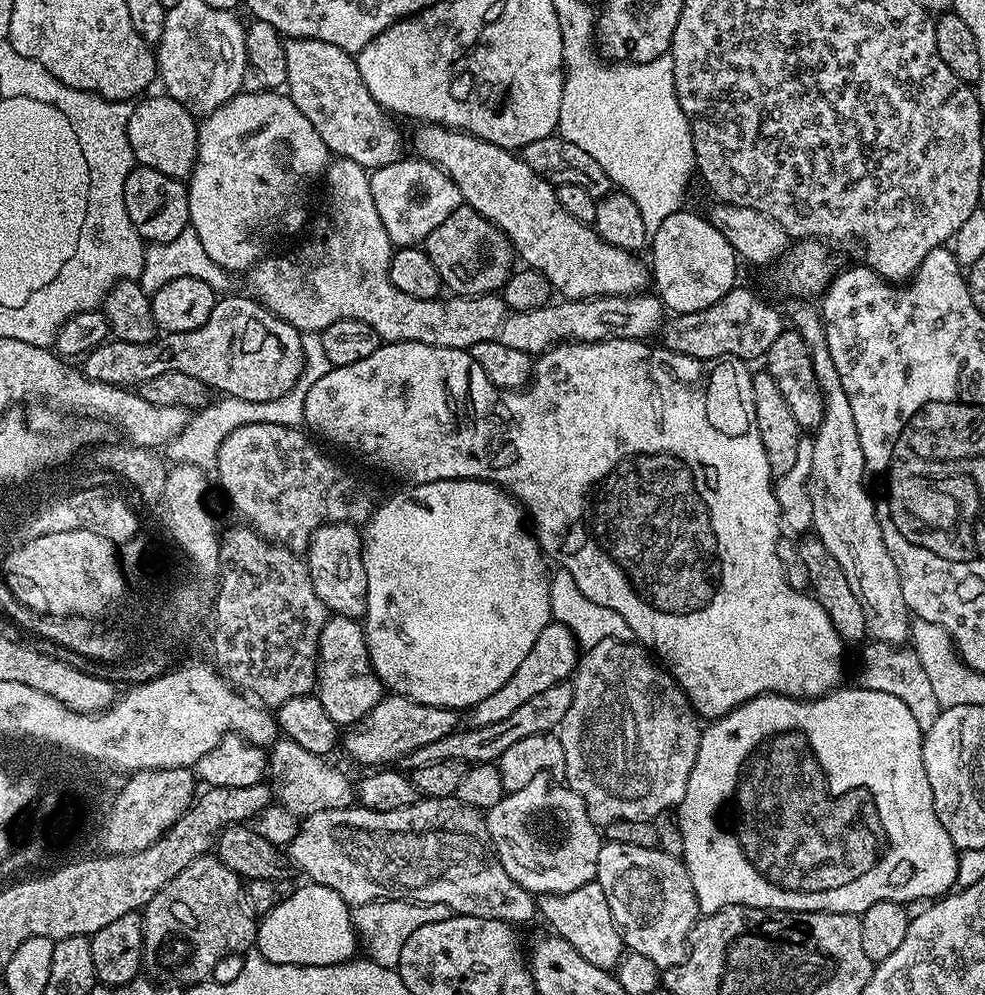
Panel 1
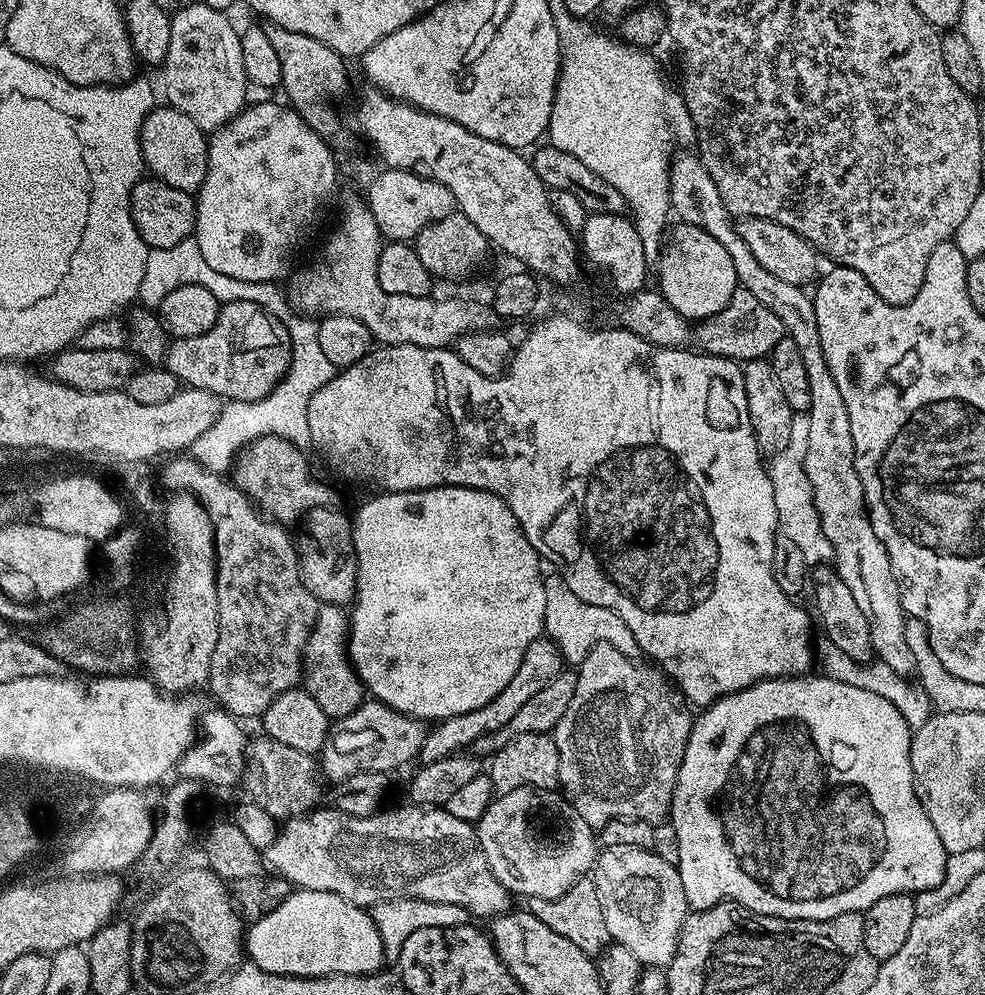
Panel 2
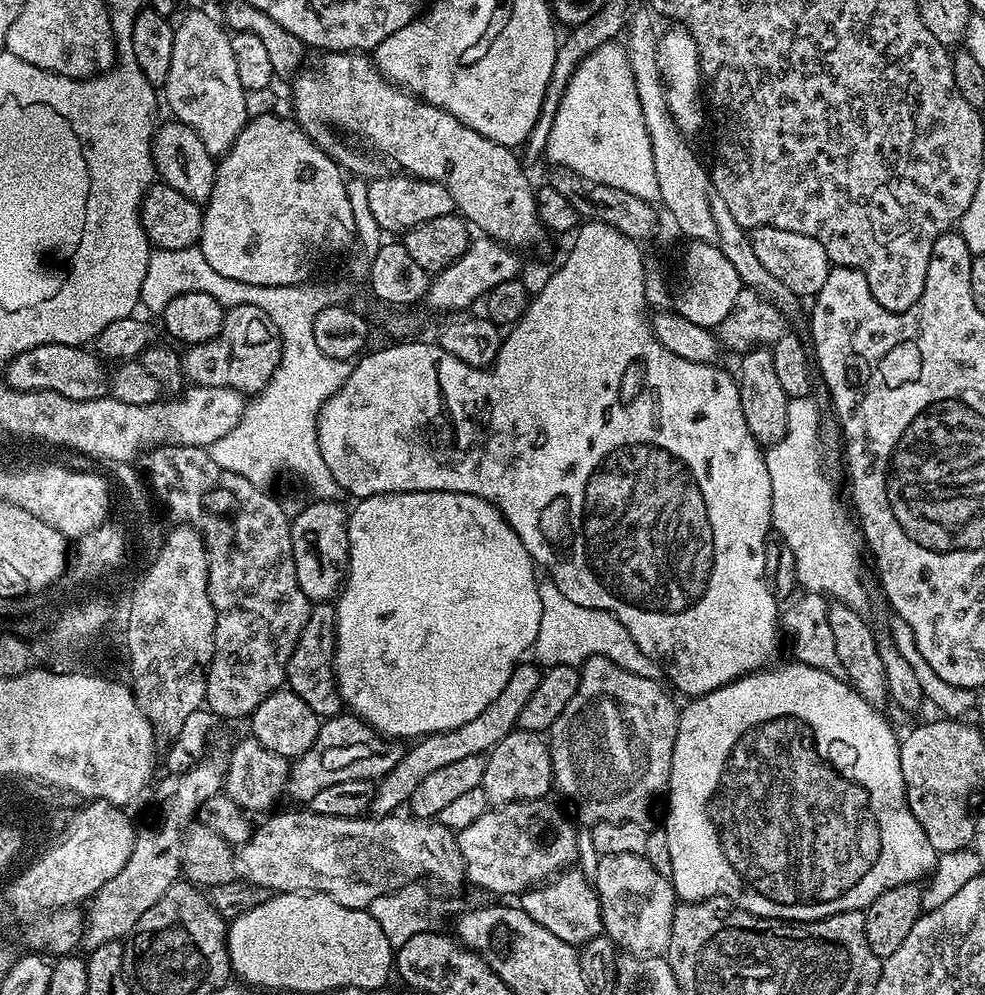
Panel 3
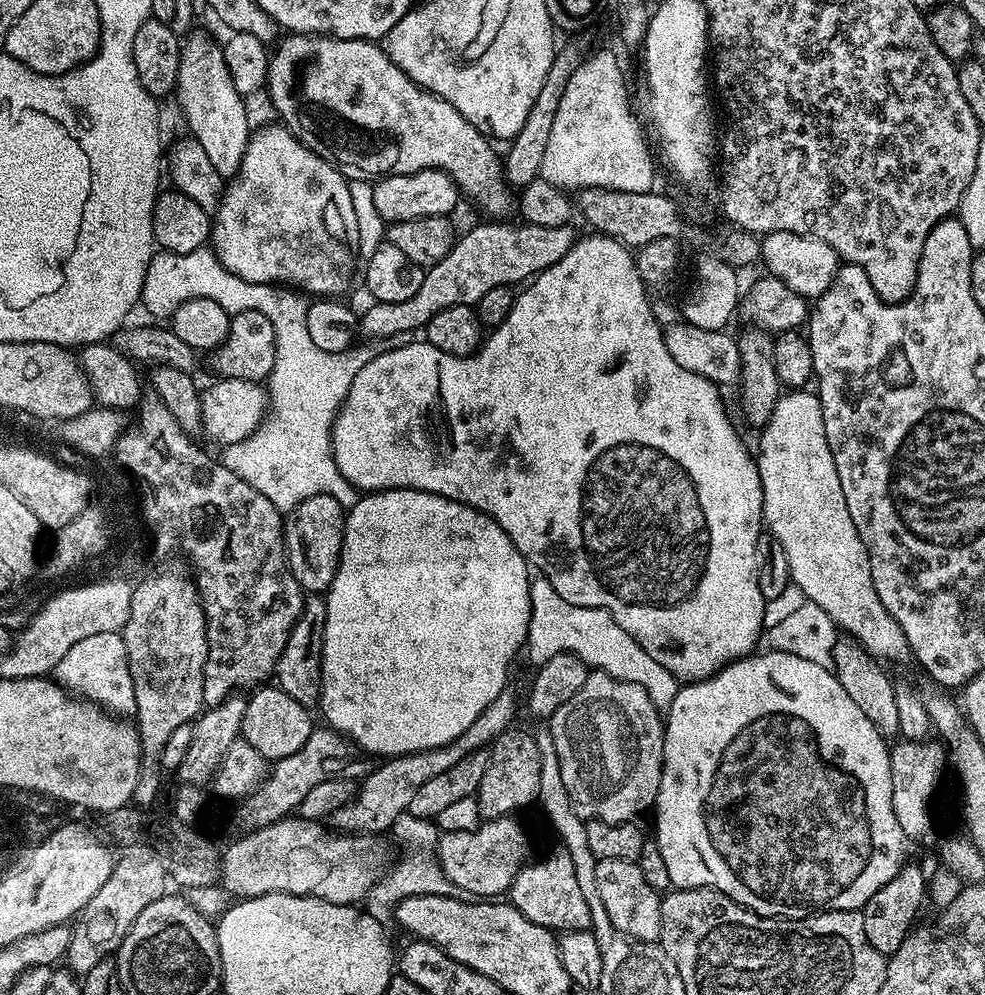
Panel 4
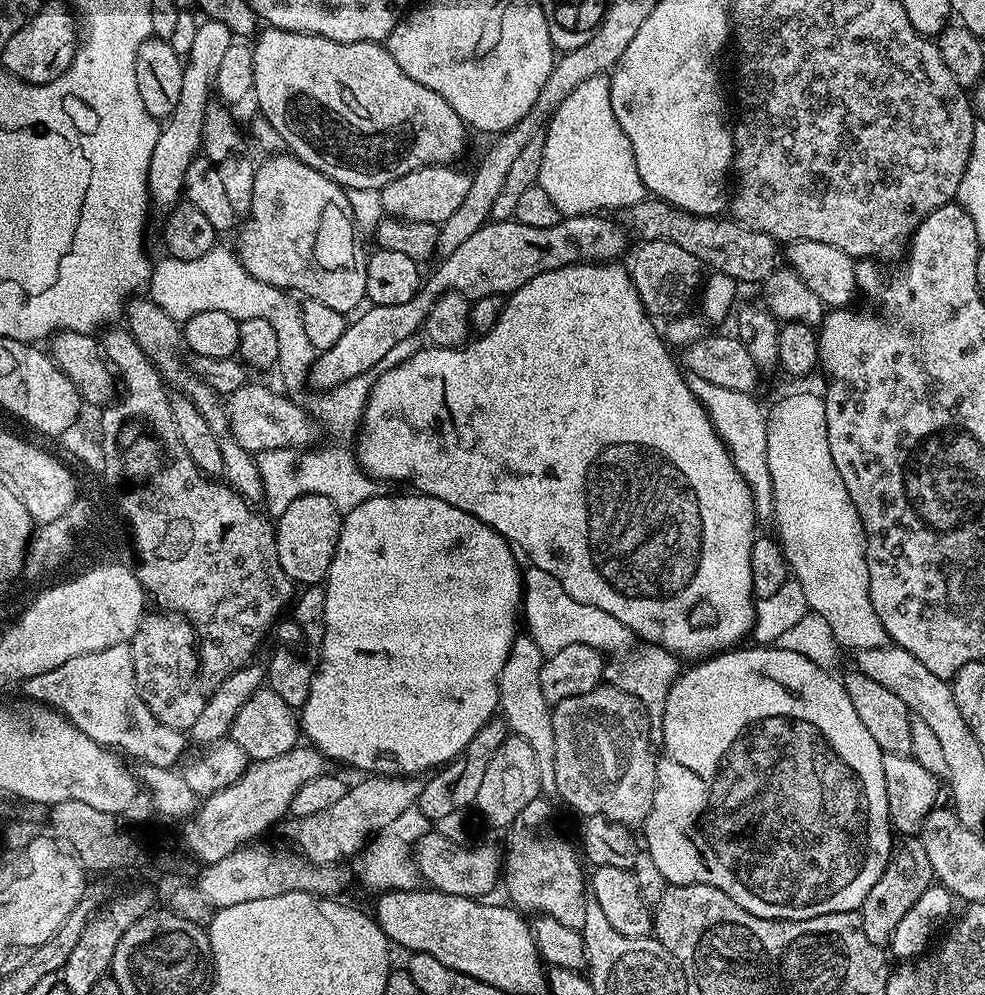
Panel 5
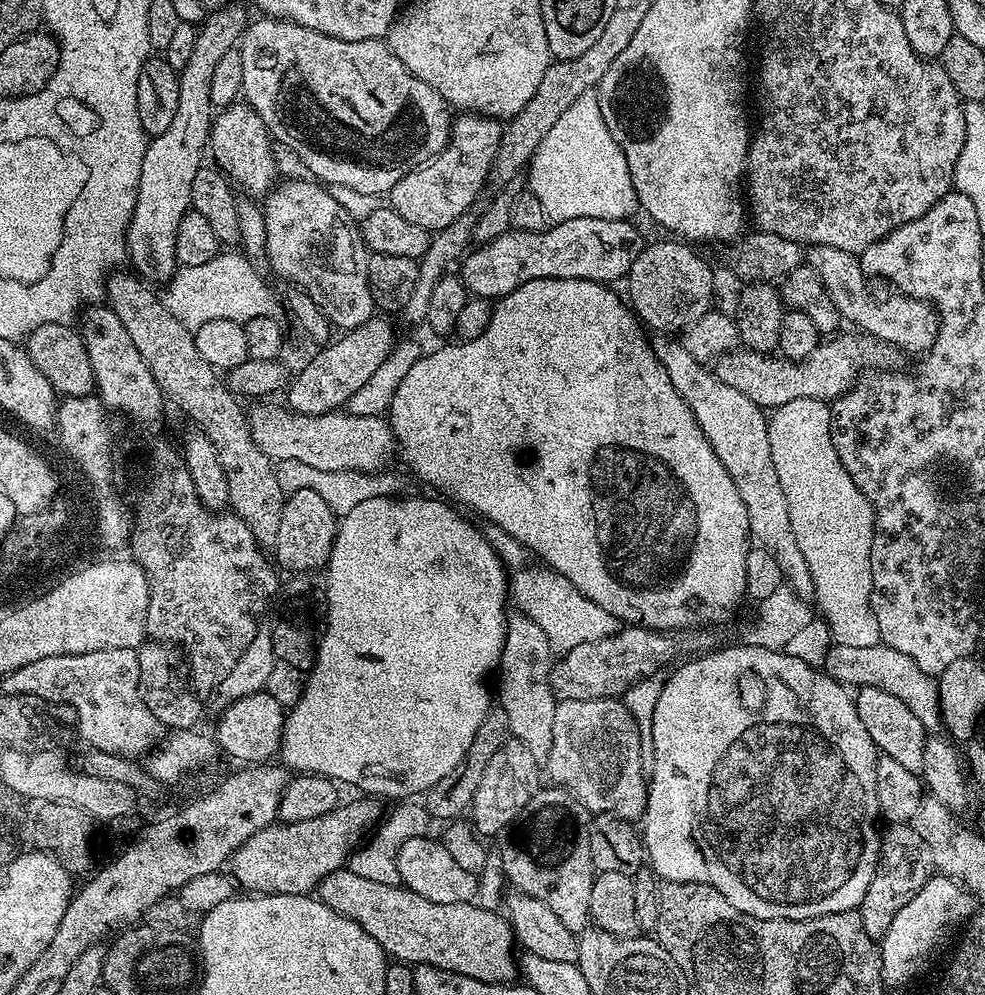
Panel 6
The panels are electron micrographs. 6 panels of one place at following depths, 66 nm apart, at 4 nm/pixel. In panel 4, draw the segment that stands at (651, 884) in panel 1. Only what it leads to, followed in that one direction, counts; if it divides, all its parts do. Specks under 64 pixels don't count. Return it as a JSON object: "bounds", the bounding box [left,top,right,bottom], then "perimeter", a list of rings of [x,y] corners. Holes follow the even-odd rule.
{"bounds":[596,858,661,942],"perimeter":[[[610,858],[596,861],[596,877],[598,878],[598,894],[602,894],[602,906],[606,906],[606,914],[616,931],[622,936],[645,942],[656,942],[660,938],[660,902],[661,893],[642,874],[639,863],[634,860]]]}

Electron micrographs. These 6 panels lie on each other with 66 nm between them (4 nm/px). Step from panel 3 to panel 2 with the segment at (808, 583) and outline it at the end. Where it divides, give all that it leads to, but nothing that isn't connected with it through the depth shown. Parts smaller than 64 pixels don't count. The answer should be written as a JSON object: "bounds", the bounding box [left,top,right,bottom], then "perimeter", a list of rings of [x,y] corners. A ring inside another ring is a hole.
{"bounds":[768,414,833,566],"perimeter":[[[796,414],[790,426],[790,442],[784,451],[773,455],[768,468],[768,477],[774,486],[774,510],[779,531],[790,542],[796,543],[802,550],[802,558],[809,566],[820,566],[833,559],[832,547],[822,530],[822,522],[812,497],[812,487],[804,473],[804,455],[806,454],[806,438],[810,434],[810,422],[807,415]]]}

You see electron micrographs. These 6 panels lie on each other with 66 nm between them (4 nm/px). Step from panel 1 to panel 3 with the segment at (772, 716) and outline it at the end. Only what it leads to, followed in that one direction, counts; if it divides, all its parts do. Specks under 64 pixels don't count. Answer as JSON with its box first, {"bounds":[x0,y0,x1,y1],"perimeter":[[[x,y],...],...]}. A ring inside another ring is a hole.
{"bounds":[662,662,938,922],"perimeter":[[[797,662],[789,663],[777,663],[775,666],[762,668],[759,672],[751,672],[749,676],[740,676],[734,682],[730,682],[718,690],[708,692],[704,696],[689,699],[687,701],[688,705],[685,708],[683,705],[679,709],[680,721],[678,722],[678,734],[674,738],[674,758],[670,762],[670,778],[668,779],[666,789],[668,813],[664,816],[662,827],[666,832],[670,844],[670,879],[672,881],[672,888],[676,891],[676,895],[681,901],[691,902],[693,900],[708,900],[711,896],[725,896],[726,899],[732,901],[739,908],[744,908],[755,916],[765,916],[768,920],[803,922],[806,920],[821,920],[839,912],[859,912],[867,908],[870,902],[874,902],[874,898],[878,898],[878,894],[882,894],[894,886],[923,881],[932,874],[932,870],[937,862],[938,853],[934,850],[934,846],[930,846],[930,838],[926,838],[926,830],[922,830],[918,818],[914,818],[914,814],[908,805],[908,790],[904,786],[902,766],[900,765],[900,740],[898,739],[898,735],[896,736],[895,730],[888,725],[887,718],[883,716],[885,713],[870,702],[866,702],[866,698],[862,698],[856,693],[847,680],[839,680],[836,677],[831,677],[827,672],[815,669],[814,666]]]}

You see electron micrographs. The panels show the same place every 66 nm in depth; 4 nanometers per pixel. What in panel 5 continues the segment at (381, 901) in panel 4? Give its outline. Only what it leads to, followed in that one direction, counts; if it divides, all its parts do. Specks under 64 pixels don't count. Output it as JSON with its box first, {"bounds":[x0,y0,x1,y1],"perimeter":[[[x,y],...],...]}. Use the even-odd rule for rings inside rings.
{"bounds":[356,806,433,894],"perimeter":[[[418,806],[402,810],[399,818],[394,818],[386,830],[382,830],[371,840],[359,853],[356,863],[360,870],[360,880],[372,891],[372,894],[382,892],[409,892],[421,883],[420,871],[416,868],[414,849],[416,843],[424,837],[427,832],[433,831],[433,821],[422,814]]]}

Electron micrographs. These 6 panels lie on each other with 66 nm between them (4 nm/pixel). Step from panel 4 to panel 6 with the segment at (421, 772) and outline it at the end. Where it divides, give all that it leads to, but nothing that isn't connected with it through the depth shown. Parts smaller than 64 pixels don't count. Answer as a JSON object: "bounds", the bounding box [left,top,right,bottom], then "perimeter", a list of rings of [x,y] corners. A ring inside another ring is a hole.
{"bounds":[230,798,382,896],"perimeter":[[[359,798],[341,803],[322,818],[285,824],[277,822],[258,830],[237,850],[230,861],[230,875],[248,894],[303,896],[311,893],[331,872],[345,867],[353,852],[382,819],[381,801]]]}

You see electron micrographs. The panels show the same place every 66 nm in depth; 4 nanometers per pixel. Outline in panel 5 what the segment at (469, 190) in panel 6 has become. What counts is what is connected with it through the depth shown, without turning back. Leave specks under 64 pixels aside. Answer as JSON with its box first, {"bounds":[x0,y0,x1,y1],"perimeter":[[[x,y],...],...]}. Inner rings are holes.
{"bounds":[379,164,472,226],"perimeter":[[[432,164],[428,168],[419,168],[402,178],[394,178],[385,188],[379,189],[381,213],[399,220],[410,222],[430,222],[441,226],[454,214],[471,188],[472,176],[452,164]]]}

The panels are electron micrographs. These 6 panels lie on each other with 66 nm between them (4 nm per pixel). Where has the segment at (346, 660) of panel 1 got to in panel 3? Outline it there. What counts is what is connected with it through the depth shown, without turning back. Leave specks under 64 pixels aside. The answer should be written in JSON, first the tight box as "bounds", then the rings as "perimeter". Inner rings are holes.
{"bounds":[287,602,342,718],"perimeter":[[[332,602],[313,603],[312,613],[294,646],[294,654],[290,654],[288,663],[287,687],[314,714],[321,718],[341,715],[342,701],[340,699],[340,690],[336,687],[336,670],[334,667],[334,653],[336,642],[334,633],[336,631],[336,606]]]}

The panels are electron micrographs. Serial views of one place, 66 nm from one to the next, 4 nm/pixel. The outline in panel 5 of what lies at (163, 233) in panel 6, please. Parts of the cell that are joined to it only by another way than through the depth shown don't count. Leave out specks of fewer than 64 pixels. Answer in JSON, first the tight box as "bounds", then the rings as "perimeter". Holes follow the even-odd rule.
{"bounds":[148,18,234,210],"perimeter":[[[207,18],[199,21],[198,34],[194,34],[190,54],[184,60],[182,94],[178,94],[178,106],[174,106],[161,127],[150,157],[148,198],[155,207],[157,204],[163,210],[168,210],[173,204],[181,203],[186,170],[190,168],[190,162],[197,159],[204,142],[204,118],[210,107],[208,98],[213,95],[215,80],[218,78],[218,66],[232,43],[234,37],[230,26]]]}

